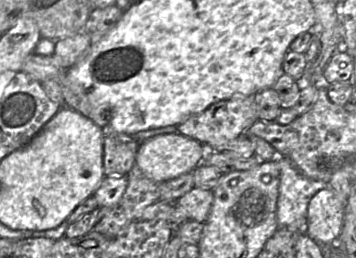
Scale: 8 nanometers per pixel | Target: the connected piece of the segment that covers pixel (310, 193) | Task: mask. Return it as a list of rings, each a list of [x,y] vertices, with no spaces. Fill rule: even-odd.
[[[275,156],[280,166],[280,184],[277,200],[276,219],[277,228],[285,228],[298,232],[301,235],[307,234],[307,209],[311,198],[320,190],[329,188],[328,183],[310,179],[302,175],[295,165],[283,156]]]

